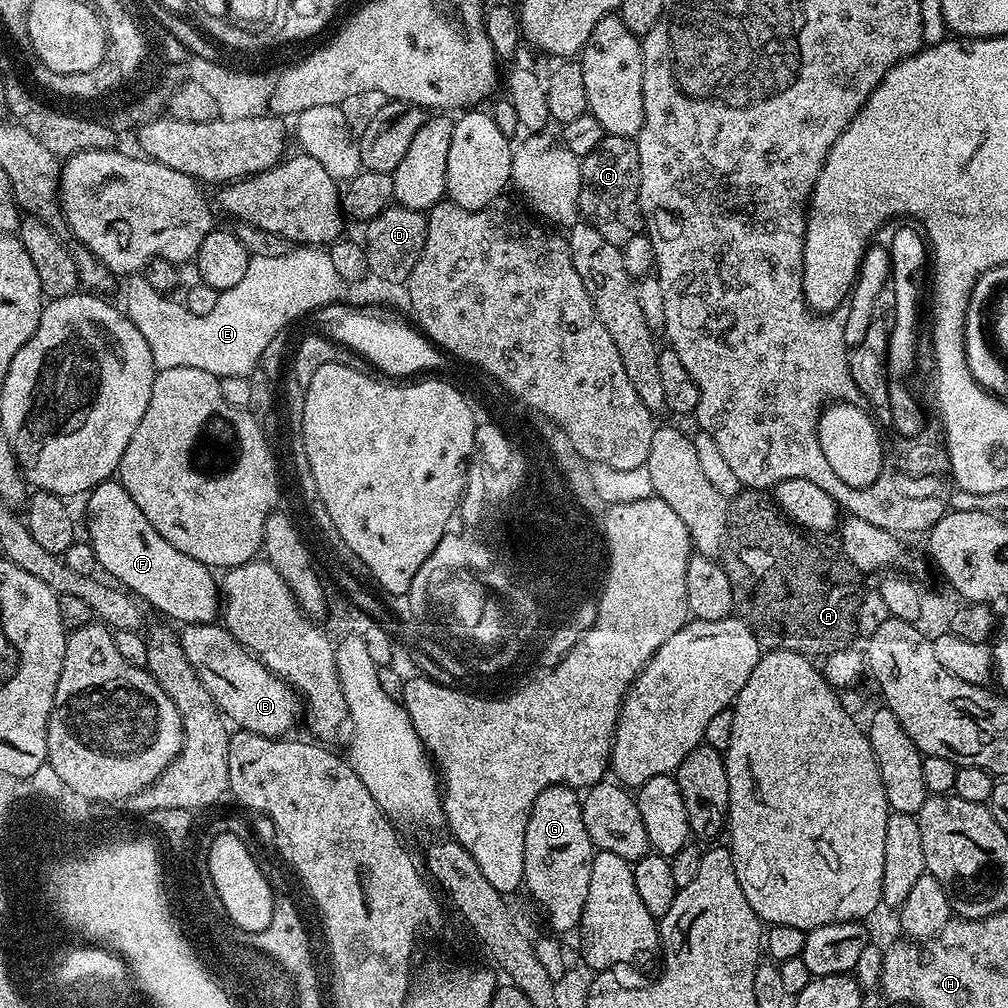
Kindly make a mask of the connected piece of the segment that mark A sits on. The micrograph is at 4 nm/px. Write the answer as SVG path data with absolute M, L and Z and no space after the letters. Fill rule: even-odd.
M742 490L734 497L731 497L728 505L728 517L726 518L726 534L724 535L724 547L722 549L722 567L724 573L730 578L730 590L734 590L734 609L735 615L739 619L745 620L750 626L750 630L755 634L756 640L761 649L771 650L794 650L798 654L809 658L827 658L840 652L853 643L852 639L857 639L856 619L858 618L858 606L862 602L866 585L865 577L857 568L846 558L846 554L835 543L827 544L825 537L820 534L813 534L795 524L776 507L771 499L768 500L763 491L760 490Z

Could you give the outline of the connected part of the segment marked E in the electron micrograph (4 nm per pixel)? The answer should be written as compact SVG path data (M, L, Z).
M296 246L278 258L251 257L238 286L220 293L218 306L201 316L190 314L179 299L167 300L144 274L133 274L123 284L123 311L146 338L157 369L194 366L194 370L206 370L217 378L248 376L259 365L268 343L281 335L291 320L342 299L346 289L320 246Z

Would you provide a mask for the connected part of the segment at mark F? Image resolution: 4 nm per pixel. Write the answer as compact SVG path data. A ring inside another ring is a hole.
M119 479L103 480L97 488L87 493L88 500L88 536L87 543L91 544L96 563L101 569L105 568L117 585L123 586L133 596L139 598L145 605L157 608L164 616L177 620L177 625L185 624L210 624L217 619L222 608L222 596L218 591L218 580L213 569L208 568L202 562L190 558L190 554L182 554L182 550L174 550L150 522L146 522L146 514L138 510L134 498L126 494L126 490L120 485Z

